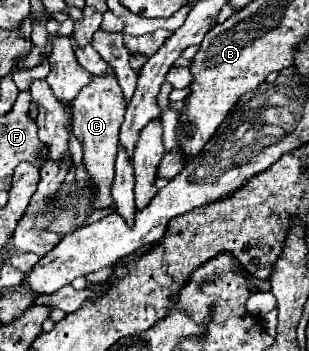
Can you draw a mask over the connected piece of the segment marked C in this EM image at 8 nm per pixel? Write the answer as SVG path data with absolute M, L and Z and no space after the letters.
M109 67L105 77L93 77L93 83L89 83L71 105L73 105L73 133L83 145L83 163L91 187L95 191L93 209L109 209L109 207L115 209L115 201L111 197L111 185L115 179L115 157L119 149L117 135L125 115L125 101L113 69Z

